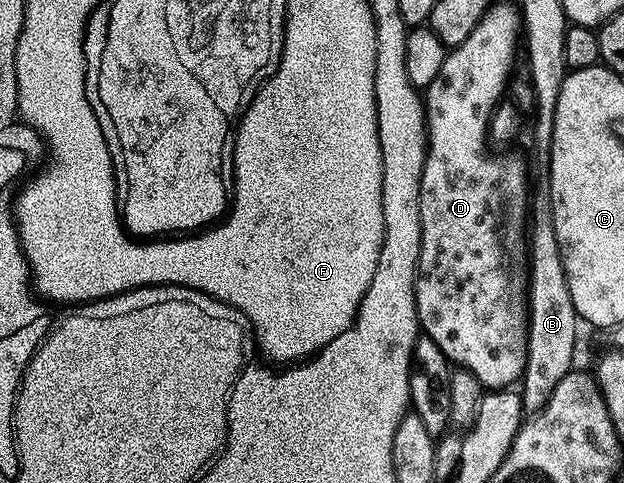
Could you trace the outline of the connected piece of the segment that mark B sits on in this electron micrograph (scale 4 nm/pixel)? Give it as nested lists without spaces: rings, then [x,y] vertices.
[[[546,188],[534,190],[529,201],[529,213],[533,220],[529,225],[529,237],[531,233],[531,282],[527,285],[527,297],[525,293],[525,324],[527,327],[527,358],[521,378],[521,396],[523,398],[524,414],[534,415],[543,410],[545,403],[549,403],[549,395],[553,395],[553,387],[565,379],[567,373],[572,372],[575,361],[575,340],[579,337],[579,325],[581,318],[573,307],[573,295],[569,295],[569,283],[567,272],[563,266],[563,256],[559,250],[559,240],[555,234],[555,224],[550,219],[551,207],[549,193]]]

